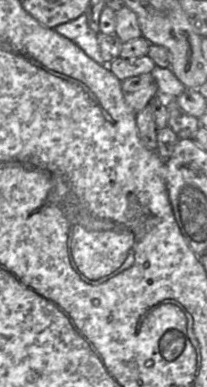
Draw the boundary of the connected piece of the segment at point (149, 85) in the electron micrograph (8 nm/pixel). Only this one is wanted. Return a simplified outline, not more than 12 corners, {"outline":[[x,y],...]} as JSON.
{"outline":[[151,73],[121,82],[124,100],[137,114],[158,95]]}

